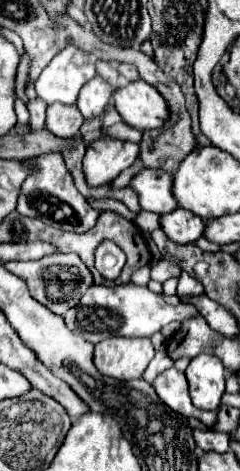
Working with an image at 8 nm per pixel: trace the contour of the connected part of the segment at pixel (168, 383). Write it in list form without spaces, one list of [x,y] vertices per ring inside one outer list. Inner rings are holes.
[[[169,368],[163,374],[159,374],[153,382],[155,392],[159,394],[159,398],[175,412],[183,414],[183,416],[195,417],[199,419],[207,427],[215,424],[217,419],[217,410],[203,411],[197,409],[191,398],[189,398],[189,386],[185,380],[185,374],[179,372],[177,368]]]

